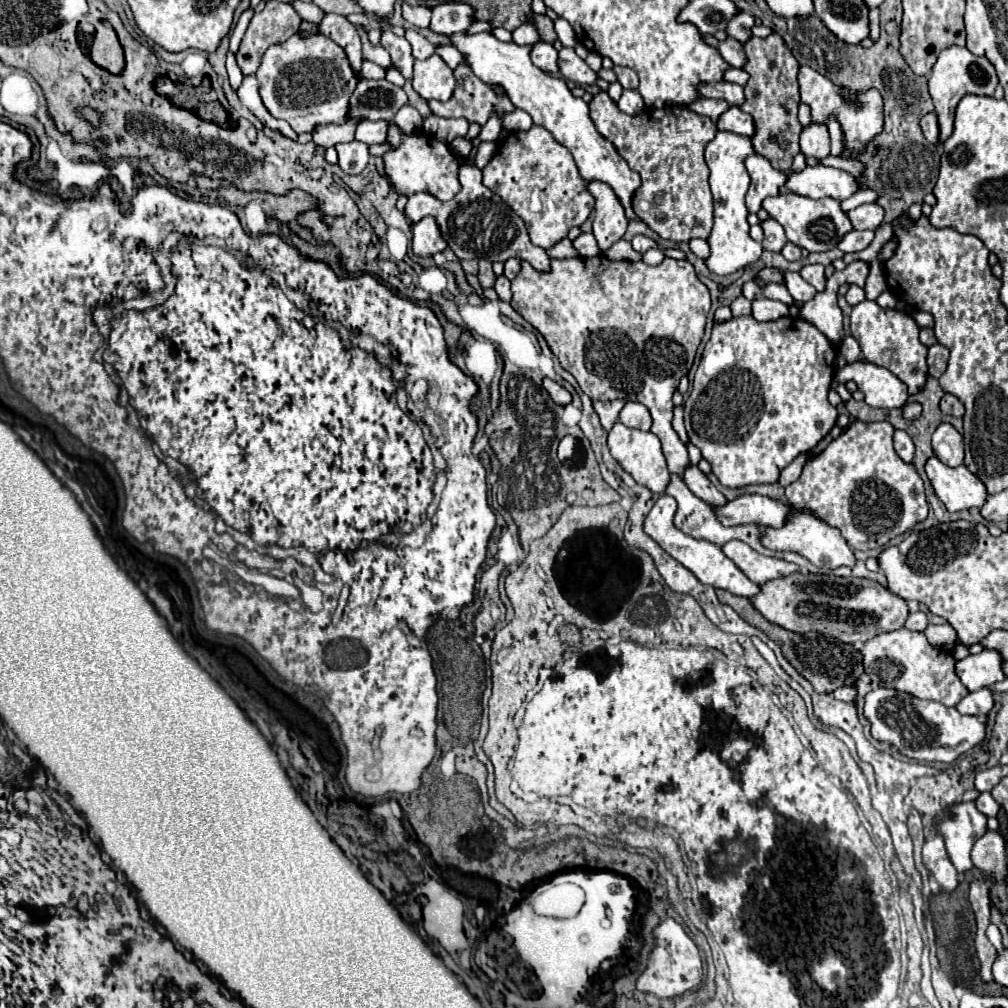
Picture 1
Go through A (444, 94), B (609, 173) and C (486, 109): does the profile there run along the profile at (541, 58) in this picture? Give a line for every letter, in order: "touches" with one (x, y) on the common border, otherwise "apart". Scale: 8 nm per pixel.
A: apart
B: touches (538, 66)
C: apart

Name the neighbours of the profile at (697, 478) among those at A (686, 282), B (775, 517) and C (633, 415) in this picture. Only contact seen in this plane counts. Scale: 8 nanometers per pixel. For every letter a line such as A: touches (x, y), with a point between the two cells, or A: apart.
A: touches (683, 469)
B: touches (720, 504)
C: apart

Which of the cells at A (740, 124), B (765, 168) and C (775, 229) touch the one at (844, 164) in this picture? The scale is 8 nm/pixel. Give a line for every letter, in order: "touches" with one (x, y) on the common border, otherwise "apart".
A: apart
B: apart
C: apart

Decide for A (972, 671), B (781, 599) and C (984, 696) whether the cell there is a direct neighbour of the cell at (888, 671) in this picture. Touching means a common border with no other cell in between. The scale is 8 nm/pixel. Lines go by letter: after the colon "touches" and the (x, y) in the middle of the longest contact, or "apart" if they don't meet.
A: touches (959, 677)
B: touches (882, 632)
C: touches (961, 699)

